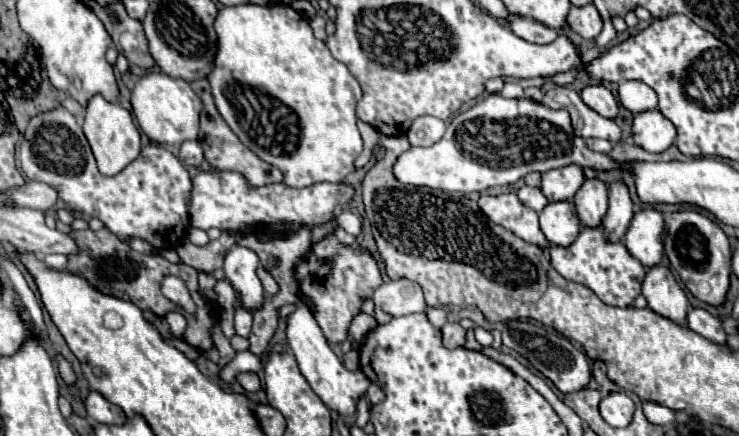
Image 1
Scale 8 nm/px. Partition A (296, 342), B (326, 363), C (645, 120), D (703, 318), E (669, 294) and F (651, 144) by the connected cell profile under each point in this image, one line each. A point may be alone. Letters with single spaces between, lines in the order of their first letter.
A B
C F
D
E

